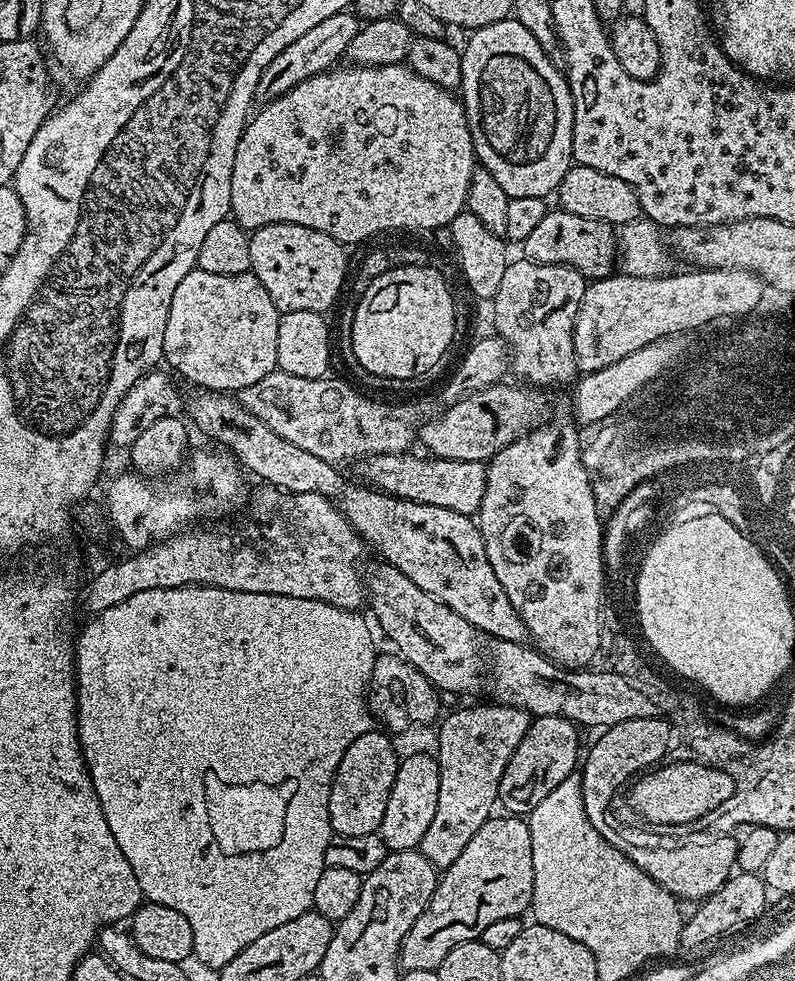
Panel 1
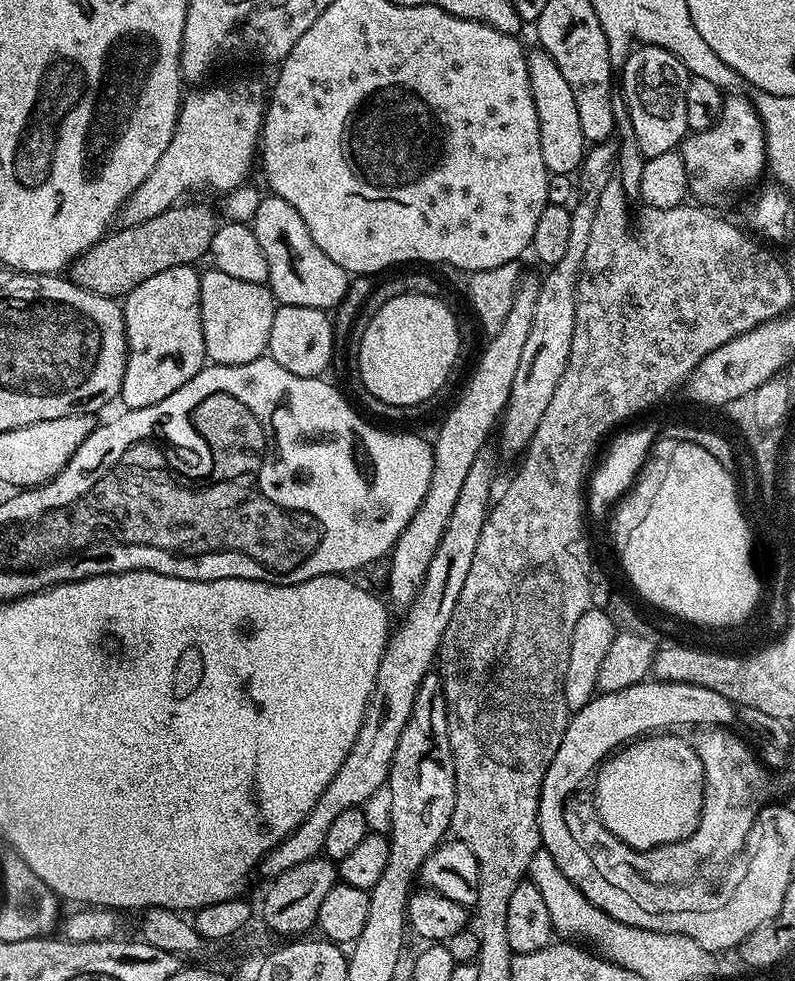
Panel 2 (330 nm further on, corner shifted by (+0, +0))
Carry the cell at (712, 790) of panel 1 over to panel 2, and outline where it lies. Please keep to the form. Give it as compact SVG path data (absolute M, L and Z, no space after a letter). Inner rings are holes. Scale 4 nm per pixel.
M648 740L648 744L636 744L636 748L628 748L628 752L624 752L624 756L620 756L620 760L612 760L612 764L608 764L608 768L604 768L604 772L600 772L600 810L604 812L604 820L608 820L608 828L612 828L612 832L620 832L620 836L625 840L632 840L632 844L660 844L660 840L676 840L676 836L688 836L688 832L692 832L692 824L696 824L696 816L700 816L700 804L703 800L704 771L702 762L694 749L684 748L684 744L680 744L680 740Z

